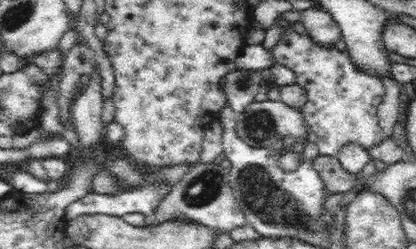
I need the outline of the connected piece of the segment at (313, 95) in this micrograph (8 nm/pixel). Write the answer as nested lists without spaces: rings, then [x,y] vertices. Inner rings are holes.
[[[289,21],[277,22],[276,25],[282,34],[271,51],[275,62],[292,70],[296,83],[307,92],[306,104],[299,110],[310,132],[318,138],[315,144],[319,154],[334,157],[348,143],[362,145],[365,149],[378,146],[384,140],[377,115],[385,93],[383,80],[356,68],[348,52],[322,46],[308,34],[299,34]]]

